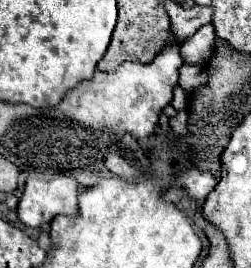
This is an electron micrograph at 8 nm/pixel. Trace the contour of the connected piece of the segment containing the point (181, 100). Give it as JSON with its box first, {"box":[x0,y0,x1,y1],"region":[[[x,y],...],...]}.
{"box":[171,86,189,110],"region":[[[175,86],[175,90],[173,90],[173,100],[171,100],[171,106],[175,108],[175,110],[185,110],[187,108],[187,100],[189,98],[189,94],[181,88],[181,86]]]}

